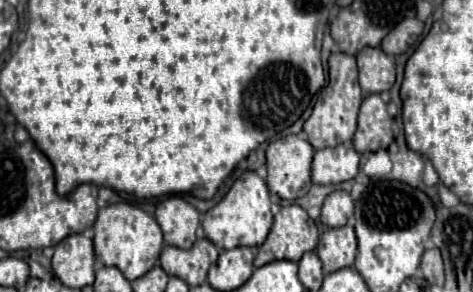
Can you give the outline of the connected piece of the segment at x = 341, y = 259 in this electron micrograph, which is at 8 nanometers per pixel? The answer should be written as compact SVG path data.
M352 226L326 230L316 246L316 254L322 260L324 274L352 266L356 252L358 252L358 242Z

